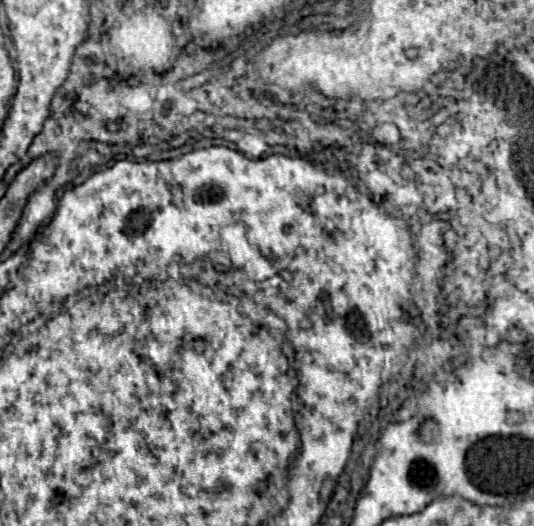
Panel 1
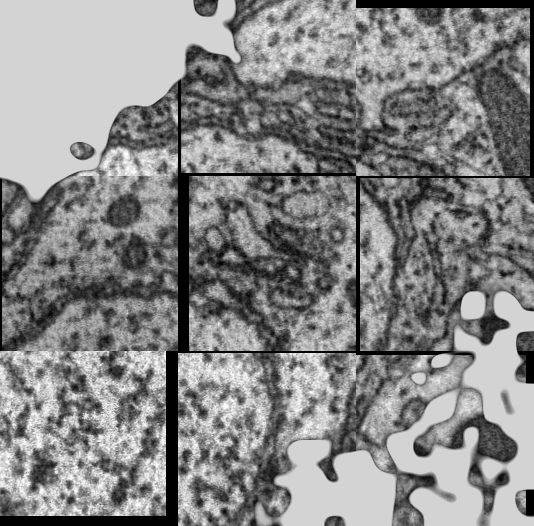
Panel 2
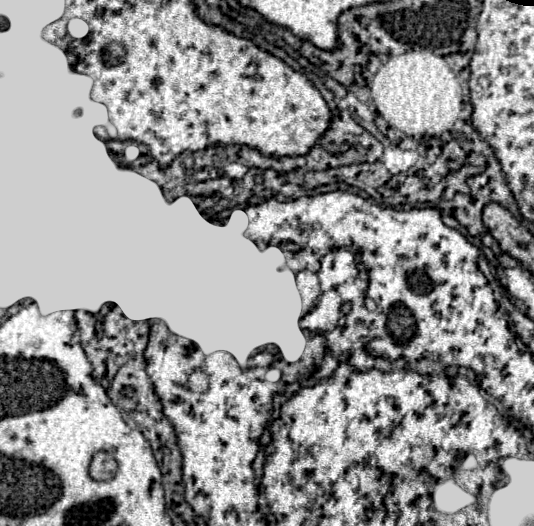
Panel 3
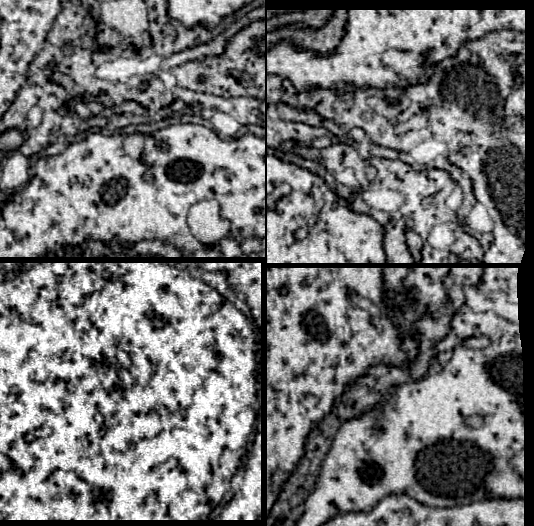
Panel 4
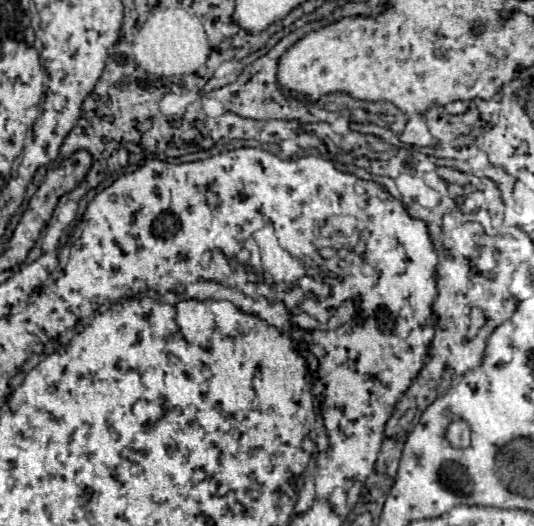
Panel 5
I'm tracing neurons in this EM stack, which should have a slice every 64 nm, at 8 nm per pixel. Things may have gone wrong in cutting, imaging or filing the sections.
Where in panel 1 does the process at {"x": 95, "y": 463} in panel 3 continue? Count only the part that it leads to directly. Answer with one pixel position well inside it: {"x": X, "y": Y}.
{"x": 429, "y": 432}

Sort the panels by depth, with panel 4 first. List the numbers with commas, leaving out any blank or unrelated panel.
4, 1, 5, 2, 3

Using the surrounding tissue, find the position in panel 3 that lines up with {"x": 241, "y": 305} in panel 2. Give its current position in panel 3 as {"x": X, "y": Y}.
{"x": 303, "y": 366}

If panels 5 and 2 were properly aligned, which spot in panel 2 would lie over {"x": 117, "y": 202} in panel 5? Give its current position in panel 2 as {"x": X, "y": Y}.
{"x": 80, "y": 185}

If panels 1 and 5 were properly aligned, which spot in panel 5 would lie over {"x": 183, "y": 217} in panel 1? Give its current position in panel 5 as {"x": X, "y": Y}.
{"x": 213, "y": 217}

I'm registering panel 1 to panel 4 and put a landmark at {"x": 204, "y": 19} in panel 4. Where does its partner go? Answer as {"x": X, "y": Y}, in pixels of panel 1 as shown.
{"x": 223, "y": 40}

